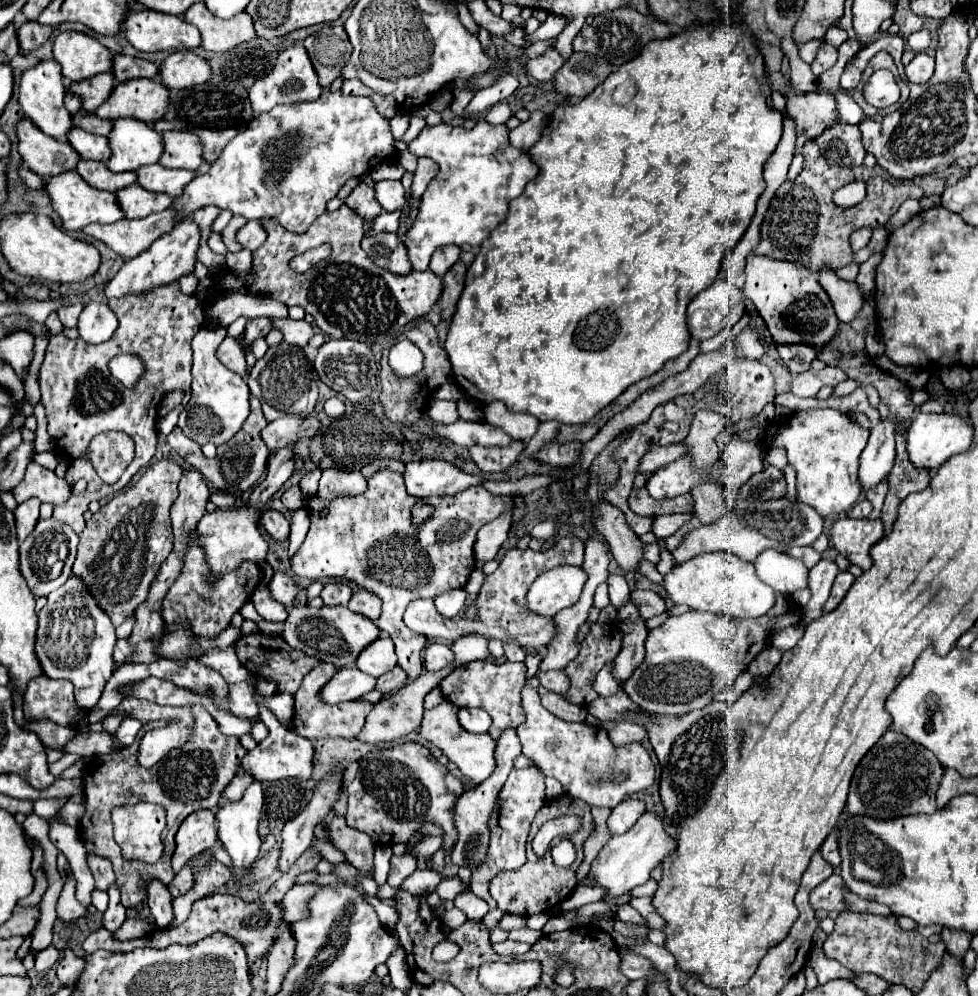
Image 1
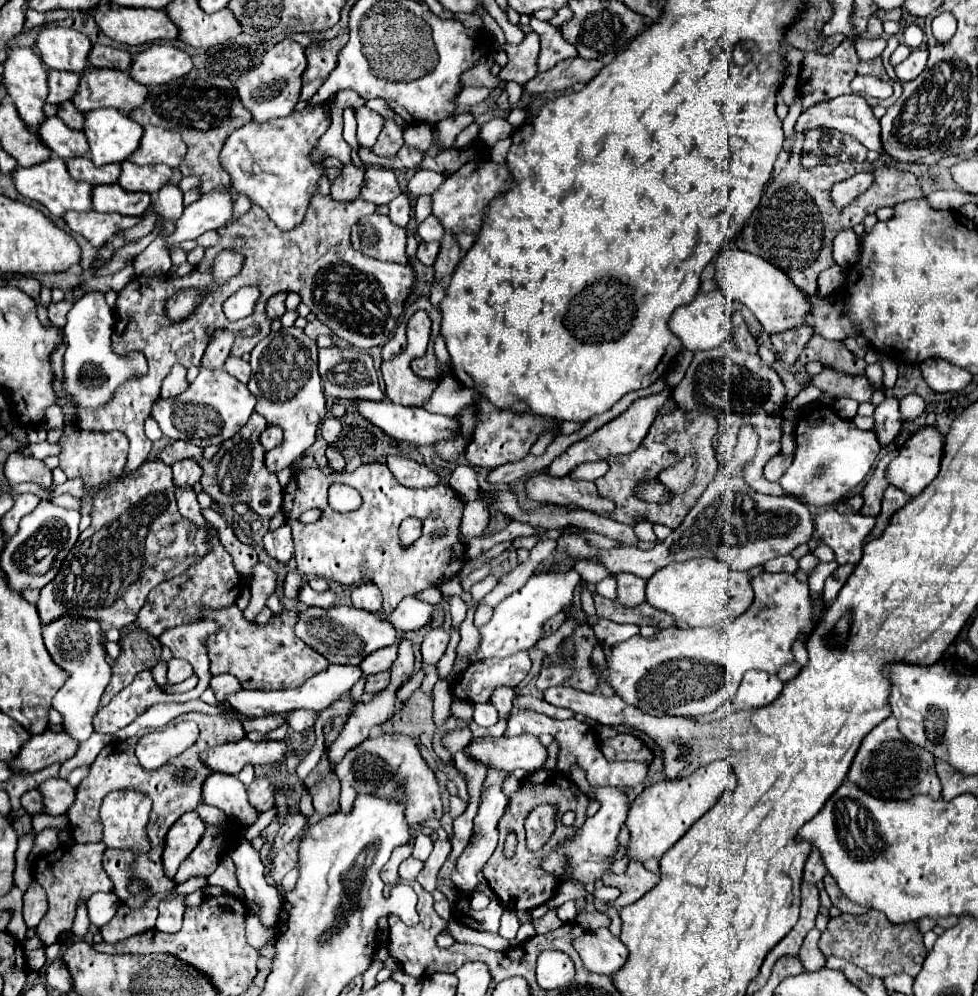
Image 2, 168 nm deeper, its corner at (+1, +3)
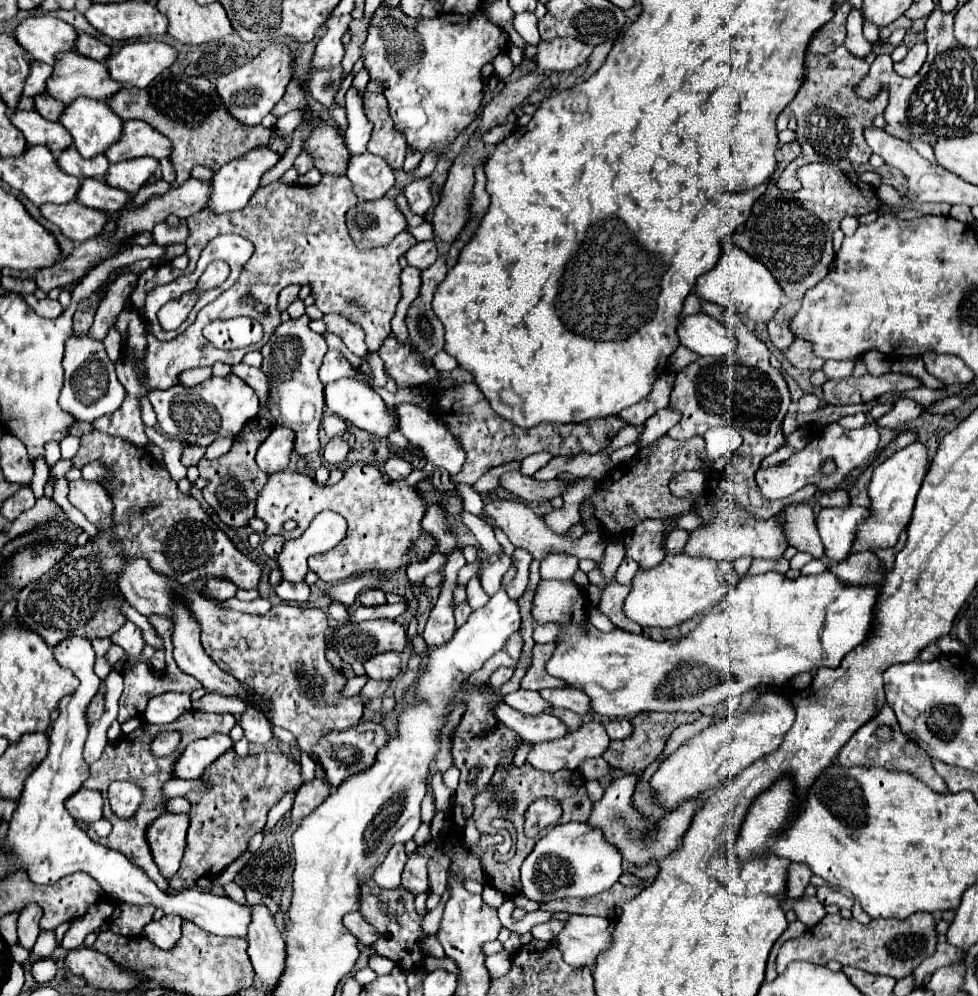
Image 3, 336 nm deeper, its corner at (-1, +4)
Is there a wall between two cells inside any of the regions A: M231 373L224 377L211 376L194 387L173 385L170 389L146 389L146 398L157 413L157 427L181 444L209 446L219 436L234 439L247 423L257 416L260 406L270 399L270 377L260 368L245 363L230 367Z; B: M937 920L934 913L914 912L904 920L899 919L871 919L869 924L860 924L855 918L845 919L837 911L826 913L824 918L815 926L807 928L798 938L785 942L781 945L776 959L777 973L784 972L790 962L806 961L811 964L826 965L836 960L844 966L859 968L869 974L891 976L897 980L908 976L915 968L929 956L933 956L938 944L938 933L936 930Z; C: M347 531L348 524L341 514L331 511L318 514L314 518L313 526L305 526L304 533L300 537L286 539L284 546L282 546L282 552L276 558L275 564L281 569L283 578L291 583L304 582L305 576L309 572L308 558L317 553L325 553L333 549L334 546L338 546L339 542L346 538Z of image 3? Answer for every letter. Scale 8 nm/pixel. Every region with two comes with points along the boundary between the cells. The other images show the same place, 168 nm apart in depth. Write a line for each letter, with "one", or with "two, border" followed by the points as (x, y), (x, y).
A: two, border (231, 373), (240, 377), (250, 387), (261, 405)
B: one
C: one

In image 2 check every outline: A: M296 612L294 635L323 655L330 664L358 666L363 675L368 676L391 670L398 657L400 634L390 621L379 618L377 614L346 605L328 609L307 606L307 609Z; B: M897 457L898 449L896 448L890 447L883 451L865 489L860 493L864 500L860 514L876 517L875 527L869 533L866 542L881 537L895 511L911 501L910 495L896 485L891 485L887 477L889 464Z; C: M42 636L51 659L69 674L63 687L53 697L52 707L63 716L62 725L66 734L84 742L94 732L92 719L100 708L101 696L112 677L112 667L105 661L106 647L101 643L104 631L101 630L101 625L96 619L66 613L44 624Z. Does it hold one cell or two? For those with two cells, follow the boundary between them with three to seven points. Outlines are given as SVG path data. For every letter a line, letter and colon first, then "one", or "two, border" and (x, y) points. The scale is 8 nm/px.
A: two, border (398, 641), (374, 650), (358, 666)
B: two, border (889, 483), (883, 493), (876, 518)
C: one

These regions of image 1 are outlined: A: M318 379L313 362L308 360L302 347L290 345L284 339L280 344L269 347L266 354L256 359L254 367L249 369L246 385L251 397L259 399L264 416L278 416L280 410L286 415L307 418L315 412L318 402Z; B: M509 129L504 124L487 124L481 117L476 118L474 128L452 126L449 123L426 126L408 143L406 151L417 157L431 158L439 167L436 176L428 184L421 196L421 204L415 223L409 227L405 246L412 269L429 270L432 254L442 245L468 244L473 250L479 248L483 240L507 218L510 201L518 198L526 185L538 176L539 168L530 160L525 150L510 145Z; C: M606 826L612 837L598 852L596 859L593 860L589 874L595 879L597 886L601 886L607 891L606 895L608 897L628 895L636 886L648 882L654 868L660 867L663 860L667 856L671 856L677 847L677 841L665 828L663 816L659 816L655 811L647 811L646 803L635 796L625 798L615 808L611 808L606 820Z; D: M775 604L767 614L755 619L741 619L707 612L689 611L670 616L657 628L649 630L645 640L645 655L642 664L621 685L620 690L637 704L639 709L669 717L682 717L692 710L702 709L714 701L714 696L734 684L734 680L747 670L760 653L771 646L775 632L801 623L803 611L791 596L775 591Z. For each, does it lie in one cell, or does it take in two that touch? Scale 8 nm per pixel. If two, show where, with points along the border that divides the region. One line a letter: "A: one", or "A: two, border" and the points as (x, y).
A: one
B: one
C: two, border (646, 810), (629, 829), (612, 836)
D: one

